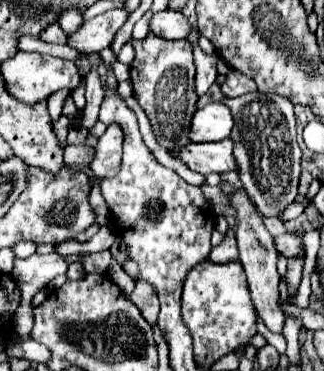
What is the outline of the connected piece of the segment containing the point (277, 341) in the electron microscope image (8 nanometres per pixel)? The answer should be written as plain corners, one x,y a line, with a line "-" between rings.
257,316
257,332
260,333
267,341
267,343
274,346
279,354
284,354
286,351
286,341
282,334
272,333
265,327
265,324

